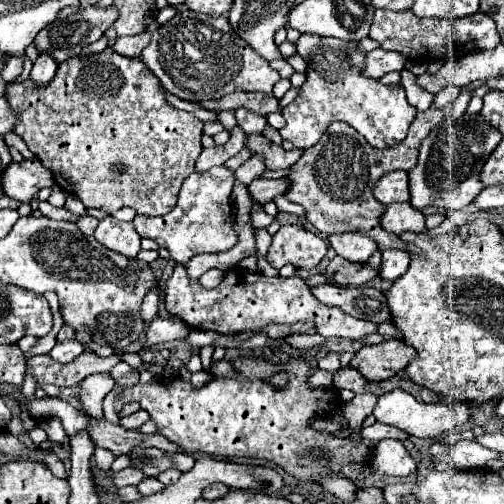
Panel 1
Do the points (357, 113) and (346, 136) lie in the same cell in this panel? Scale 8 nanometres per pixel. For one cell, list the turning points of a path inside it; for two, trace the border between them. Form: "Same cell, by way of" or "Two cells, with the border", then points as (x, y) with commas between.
Two cells, with the border (309, 149), (320, 140), (320, 137), (324, 135), (326, 129), (335, 120), (349, 123), (360, 135), (366, 138), (366, 141), (372, 147), (384, 149)

